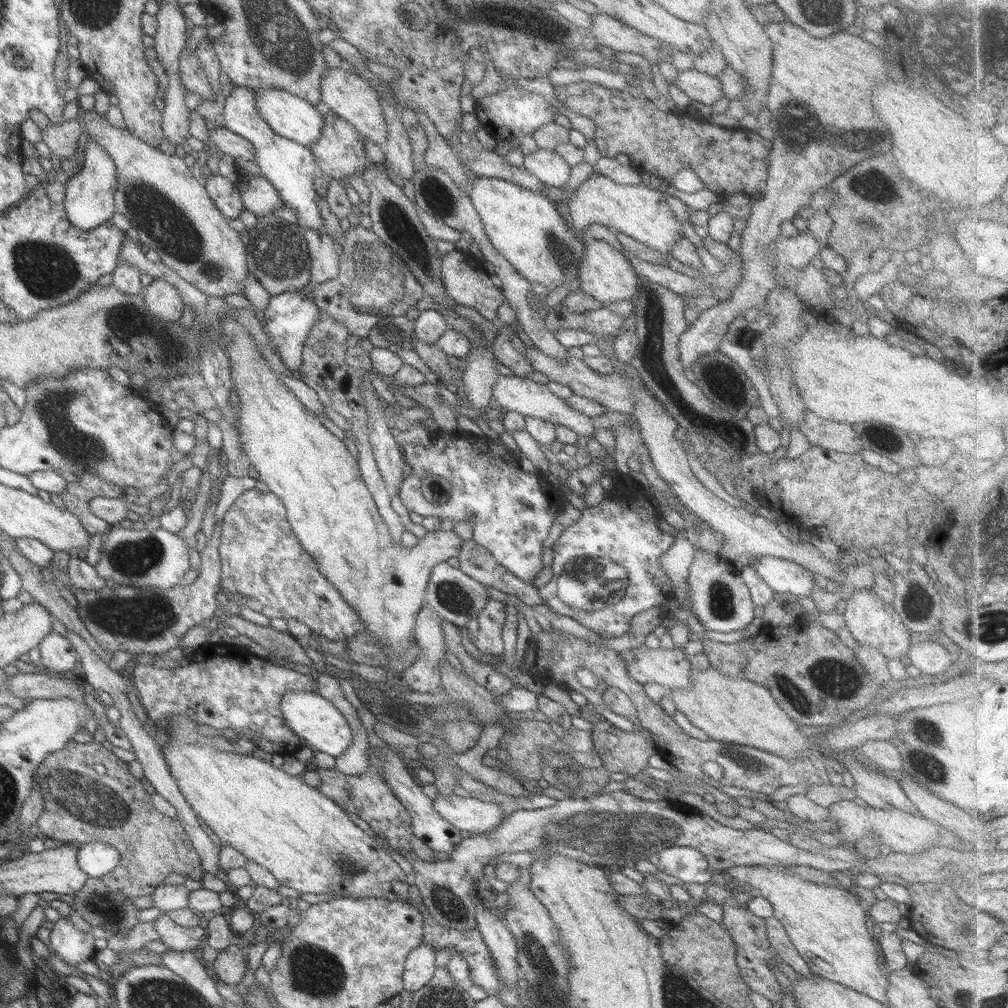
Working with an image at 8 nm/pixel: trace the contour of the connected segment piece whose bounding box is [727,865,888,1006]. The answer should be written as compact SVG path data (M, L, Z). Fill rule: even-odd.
M761 865L738 866L727 869L727 873L738 883L749 884L759 890L759 896L772 906L773 918L776 918L784 928L790 943L797 954L810 966L810 971L817 977L845 986L849 990L863 994L880 1004L887 1006L885 990L887 989L887 972L882 968L879 951L875 939L869 930L865 905L854 894L852 889L818 885L802 879L793 873L788 873L783 866Z

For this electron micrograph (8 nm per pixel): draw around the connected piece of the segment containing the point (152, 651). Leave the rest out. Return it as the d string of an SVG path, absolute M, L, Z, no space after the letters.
M214 526L213 534L211 534L211 537L206 542L206 546L198 552L201 558L198 570L199 575L191 585L180 584L173 586L173 588L167 588L167 590L151 588L149 586L133 588L133 586L117 585L114 585L113 588L104 585L99 590L87 590L87 592L75 589L72 592L76 600L74 611L77 613L79 620L82 621L85 631L98 644L99 649L105 651L105 653L124 651L133 657L139 654L149 654L152 656L167 655L172 648L177 647L177 642L181 640L189 628L215 618L219 609L215 600L215 594L220 584L220 562L219 554L217 554L219 539L221 539L221 534L219 533L221 533L220 526Z

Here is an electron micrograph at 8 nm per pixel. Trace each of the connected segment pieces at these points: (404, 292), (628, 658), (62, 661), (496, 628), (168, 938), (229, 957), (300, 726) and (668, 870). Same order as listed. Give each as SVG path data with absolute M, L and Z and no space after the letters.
M350 226L338 253L337 274L322 283L306 285L308 297L320 312L332 316L351 336L365 340L366 334L381 316L404 316L407 309L425 294L404 262L371 229Z
M641 646L619 654L628 675L639 684L659 684L665 690L690 686L689 660L683 650L649 649Z
M54 631L47 634L37 648L41 656L38 667L49 675L60 676L60 672L71 669L77 660L71 644Z
M491 598L476 614L479 629L474 645L482 655L502 655L501 627L504 618L504 603Z
M165 913L153 922L159 941L171 951L199 950L204 945L206 930L198 925L190 927L177 926Z
M233 941L218 951L215 960L208 965L209 974L225 985L236 986L246 971L246 958L241 951Z
M286 692L281 697L280 711L285 724L296 734L303 745L312 751L324 752L331 756L339 756L352 741L349 725L340 710L315 692Z
M671 846L650 854L647 858L659 872L678 878L681 882L703 884L710 880L706 858L694 848Z

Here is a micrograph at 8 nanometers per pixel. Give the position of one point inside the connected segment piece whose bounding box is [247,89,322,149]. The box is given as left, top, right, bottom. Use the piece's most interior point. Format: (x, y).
(289, 117)

